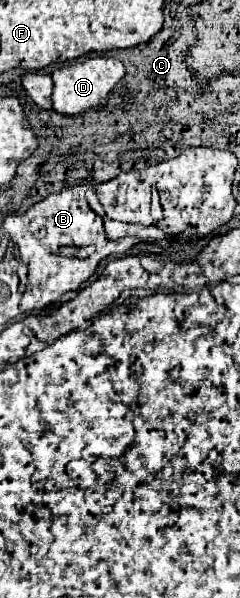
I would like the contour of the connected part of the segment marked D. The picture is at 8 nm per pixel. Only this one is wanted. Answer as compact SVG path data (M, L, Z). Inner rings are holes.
M87 56L69 66L63 66L53 72L53 110L63 116L79 116L87 110L97 110L107 104L109 92L125 76L125 66L117 58L105 56Z

